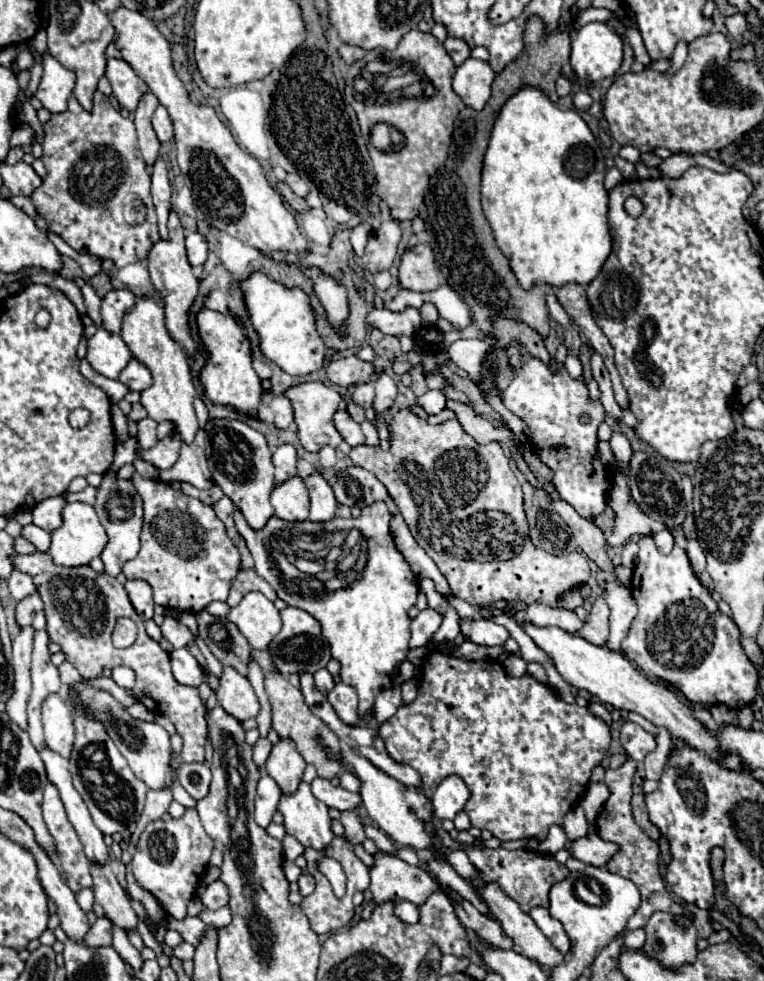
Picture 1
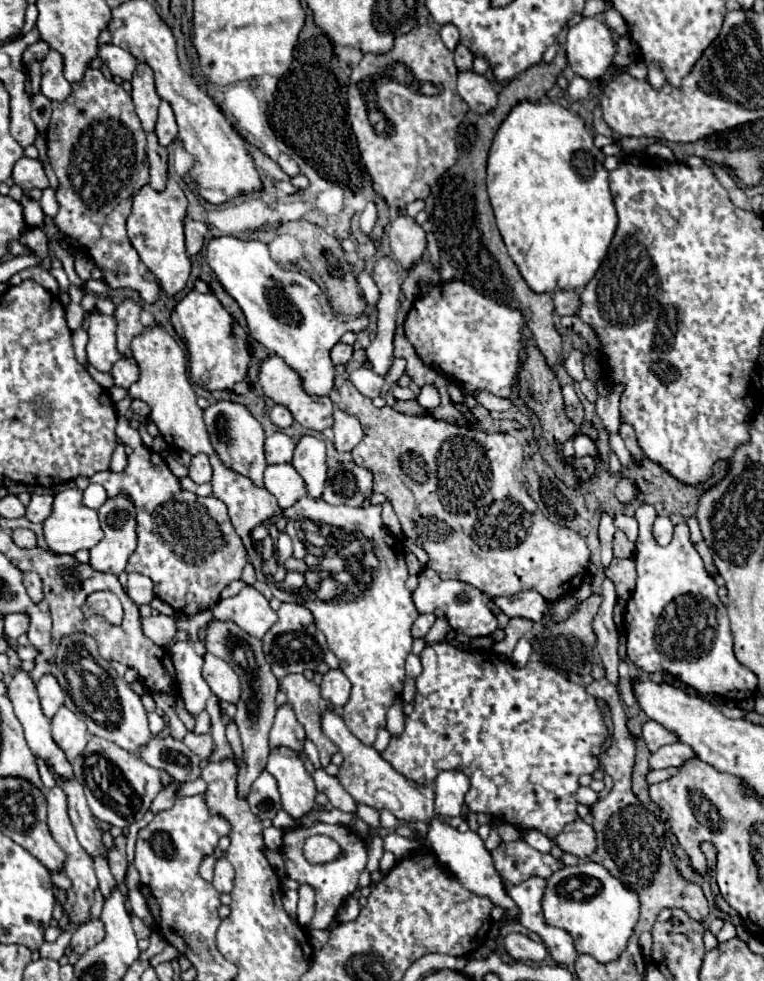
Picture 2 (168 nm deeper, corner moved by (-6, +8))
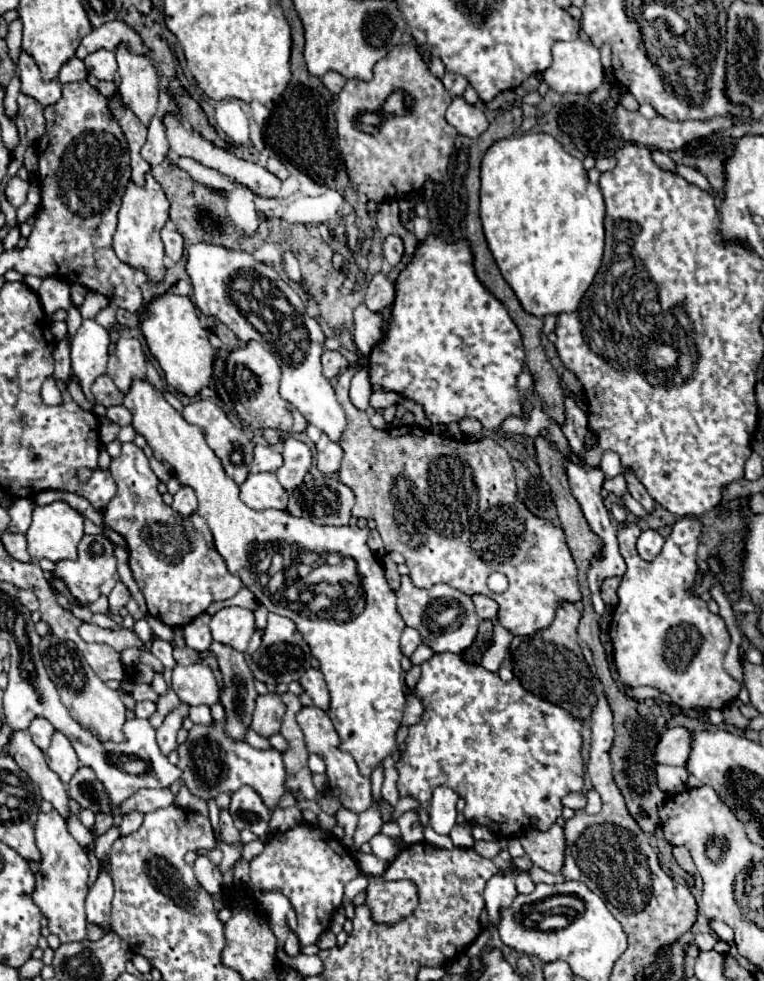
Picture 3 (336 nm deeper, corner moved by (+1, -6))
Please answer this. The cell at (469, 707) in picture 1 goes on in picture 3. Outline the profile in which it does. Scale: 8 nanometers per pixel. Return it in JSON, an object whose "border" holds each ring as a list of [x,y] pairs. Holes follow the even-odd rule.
{"border":[[[455,653],[433,655],[421,665],[423,675],[417,683],[417,697],[421,699],[425,713],[419,723],[409,727],[405,739],[407,751],[397,761],[399,793],[413,795],[421,803],[429,801],[429,795],[437,785],[453,789],[465,799],[467,823],[487,827],[495,837],[519,837],[535,815],[539,819],[537,829],[547,829],[561,815],[561,799],[583,787],[583,757],[581,757],[581,721],[577,721],[565,709],[535,697],[525,691],[517,679],[501,681],[497,673],[487,671],[477,663],[465,663]]]}

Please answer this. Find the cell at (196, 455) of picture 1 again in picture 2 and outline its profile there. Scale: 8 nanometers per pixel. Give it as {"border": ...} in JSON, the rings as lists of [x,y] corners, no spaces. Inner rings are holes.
{"border":[[[198,453],[196,457],[192,457],[192,463],[190,463],[190,479],[194,483],[206,483],[206,481],[212,479],[212,465],[210,465],[206,453]]]}

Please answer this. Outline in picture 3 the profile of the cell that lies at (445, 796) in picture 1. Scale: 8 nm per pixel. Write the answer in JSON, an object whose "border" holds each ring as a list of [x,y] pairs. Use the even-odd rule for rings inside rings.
{"border":[[[437,787],[433,791],[433,797],[429,801],[429,817],[431,817],[429,825],[439,835],[447,835],[451,831],[451,827],[455,825],[457,799],[459,799],[459,795],[449,787]]]}

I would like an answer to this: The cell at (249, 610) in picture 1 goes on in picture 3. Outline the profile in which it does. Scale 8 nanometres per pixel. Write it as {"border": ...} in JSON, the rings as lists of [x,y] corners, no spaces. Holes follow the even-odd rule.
{"border":[[[223,607],[211,617],[209,629],[211,629],[213,641],[219,641],[243,653],[247,651],[249,639],[255,633],[255,619],[249,609]]]}

